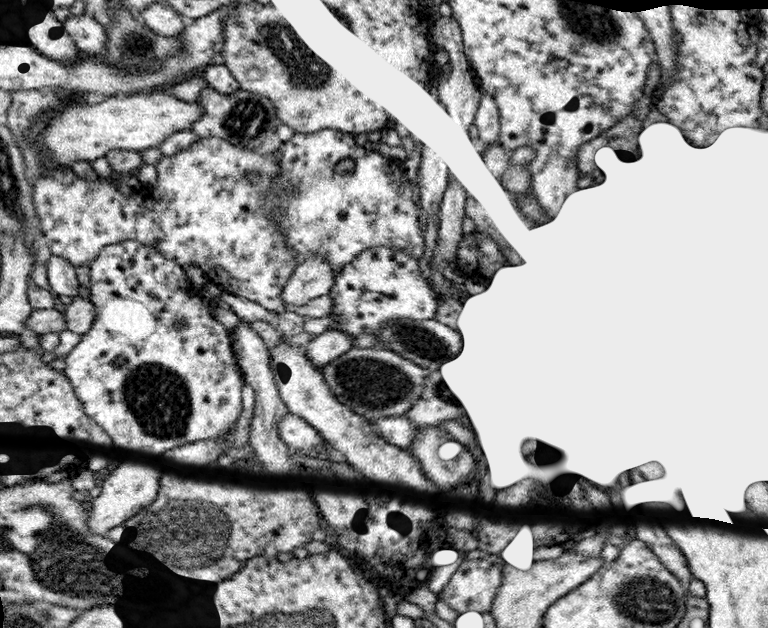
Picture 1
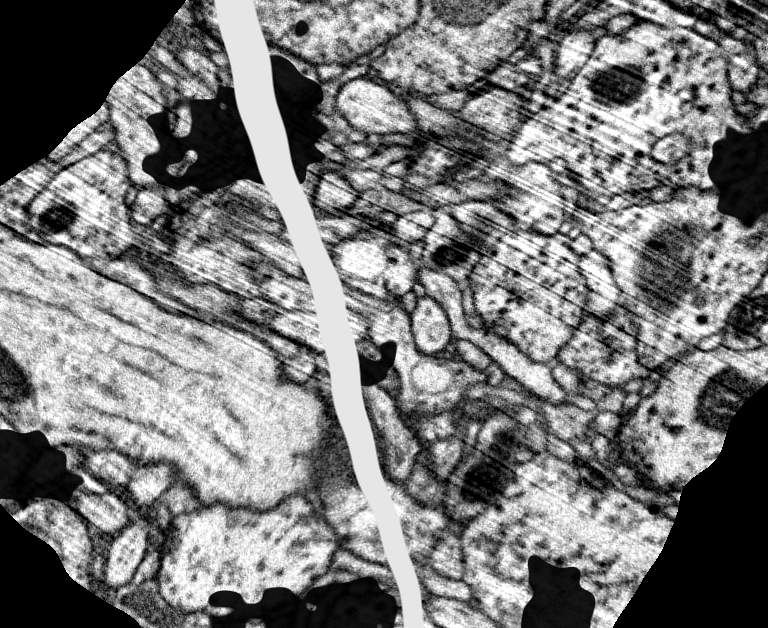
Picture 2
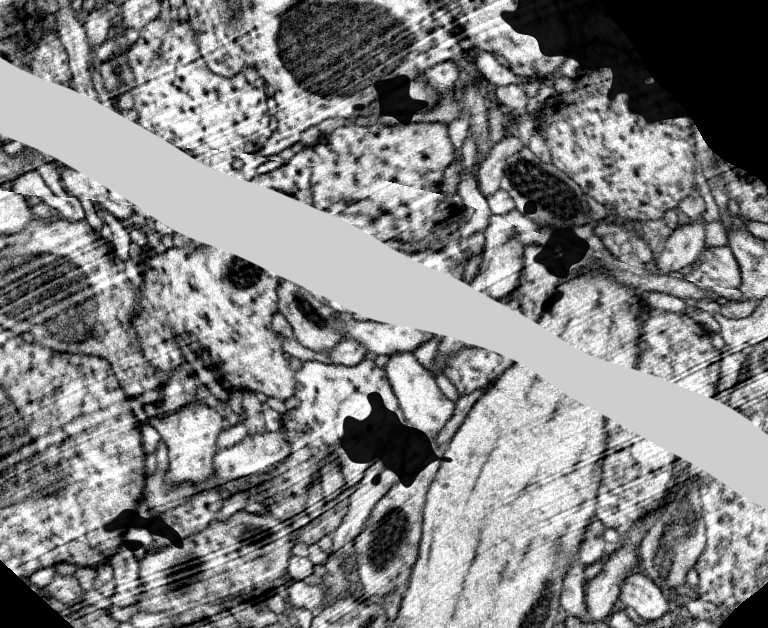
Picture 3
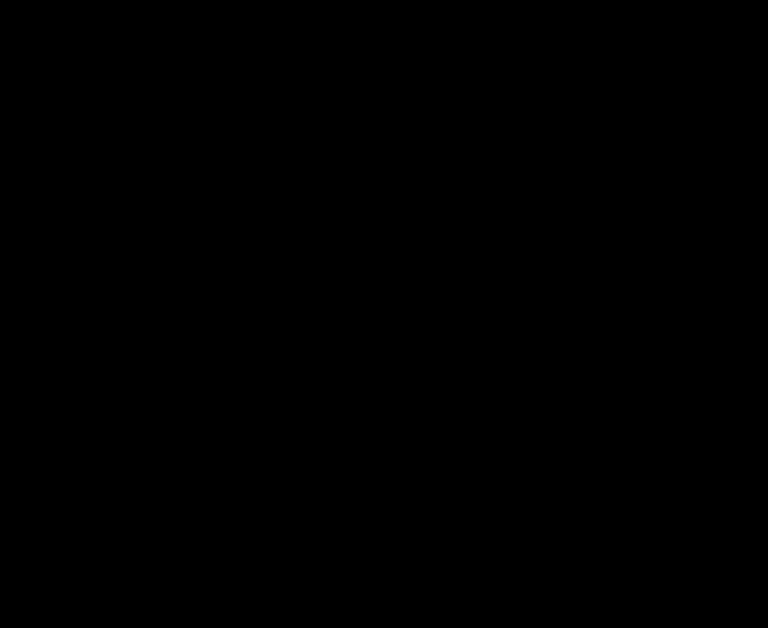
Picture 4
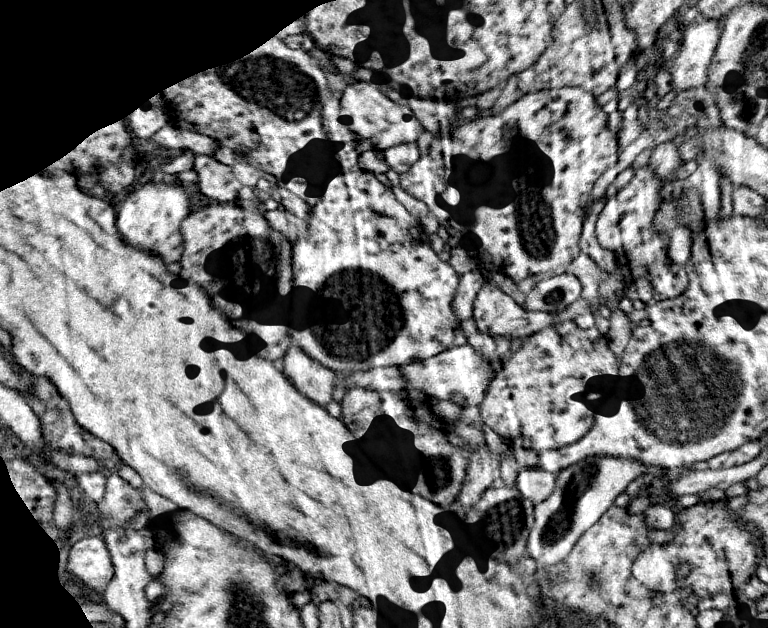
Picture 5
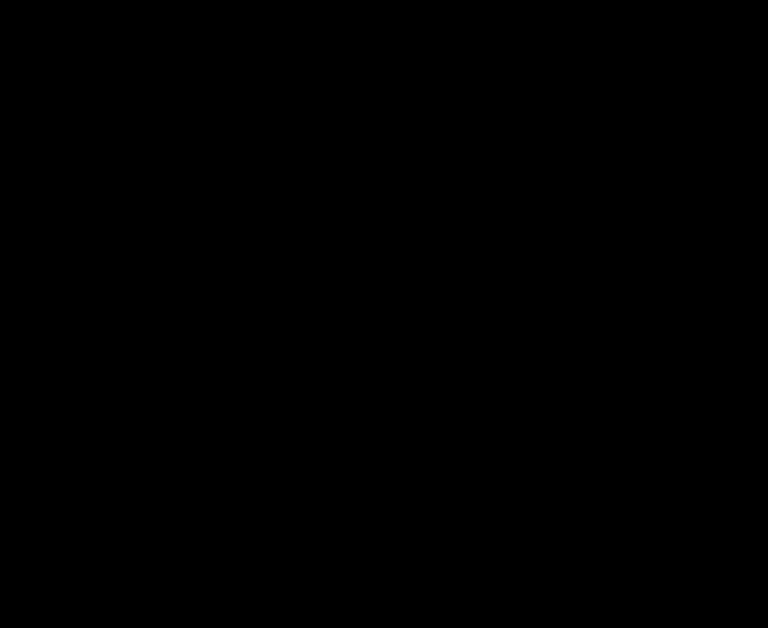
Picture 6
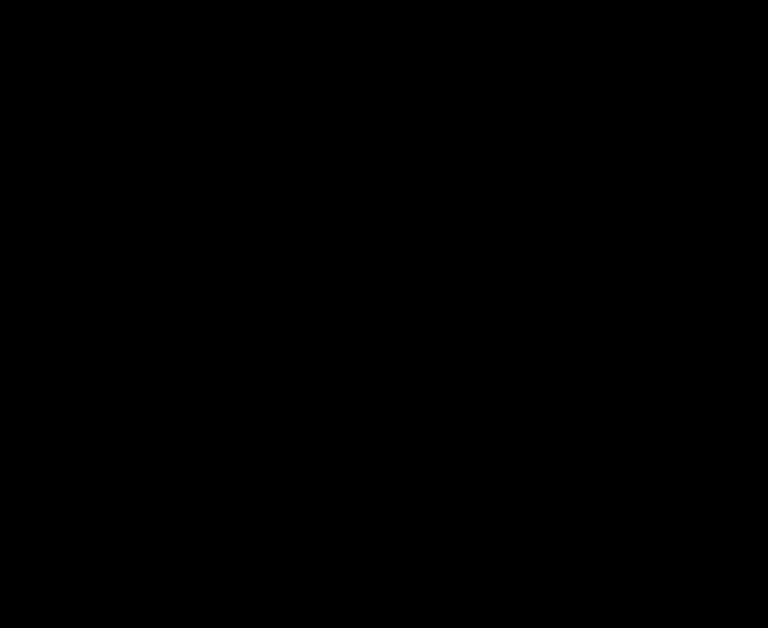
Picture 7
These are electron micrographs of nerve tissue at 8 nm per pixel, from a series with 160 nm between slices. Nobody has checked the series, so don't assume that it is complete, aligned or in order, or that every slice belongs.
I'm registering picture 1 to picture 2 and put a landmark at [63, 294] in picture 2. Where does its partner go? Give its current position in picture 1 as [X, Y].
[715, 543]

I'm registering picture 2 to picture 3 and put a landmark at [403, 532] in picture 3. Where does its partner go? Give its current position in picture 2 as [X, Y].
[195, 294]

